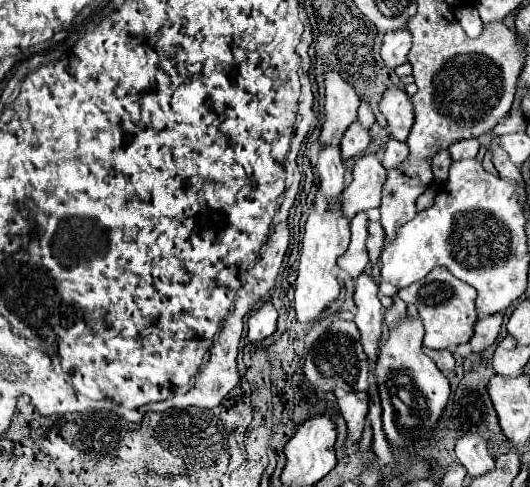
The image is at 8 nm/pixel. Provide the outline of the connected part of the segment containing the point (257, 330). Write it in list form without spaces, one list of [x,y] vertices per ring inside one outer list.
[[[264,302],[256,310],[252,310],[248,318],[248,340],[258,342],[262,338],[268,338],[276,332],[276,318],[278,312],[272,306],[272,302]]]

